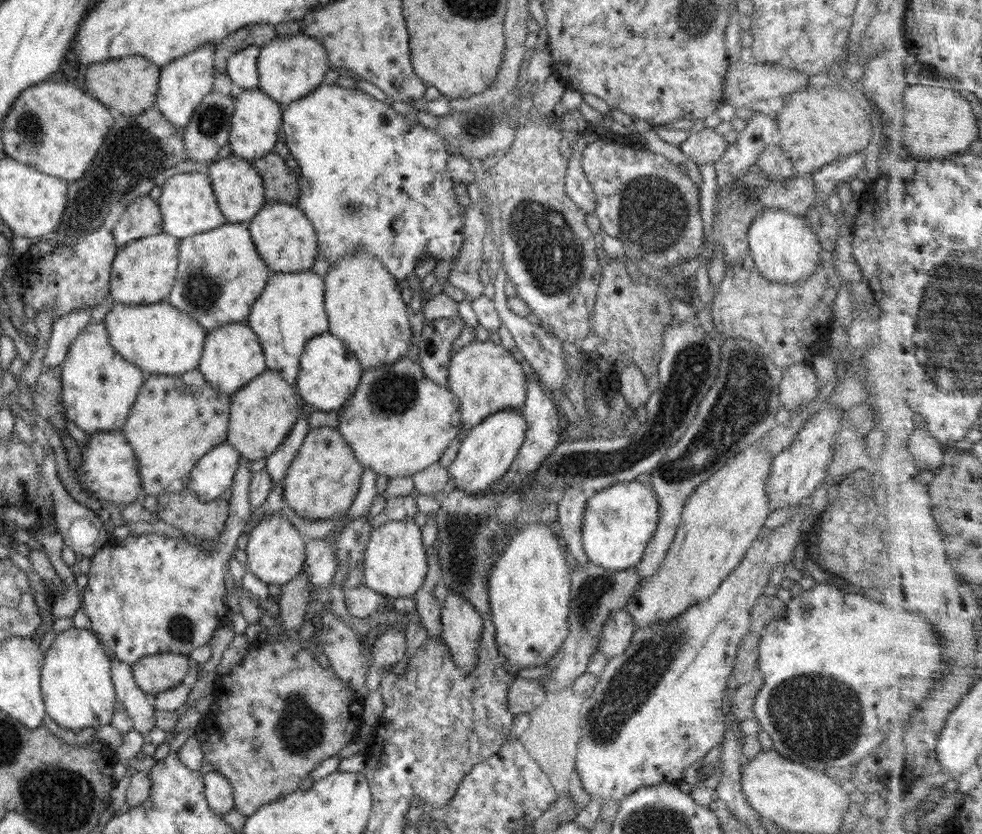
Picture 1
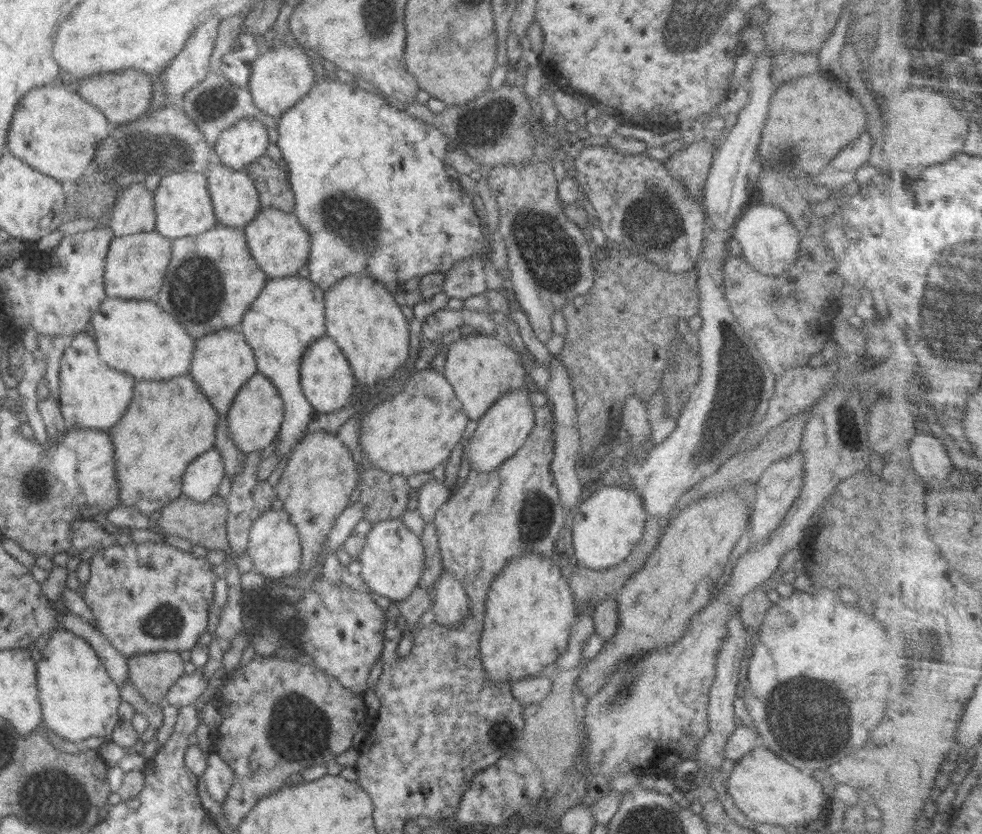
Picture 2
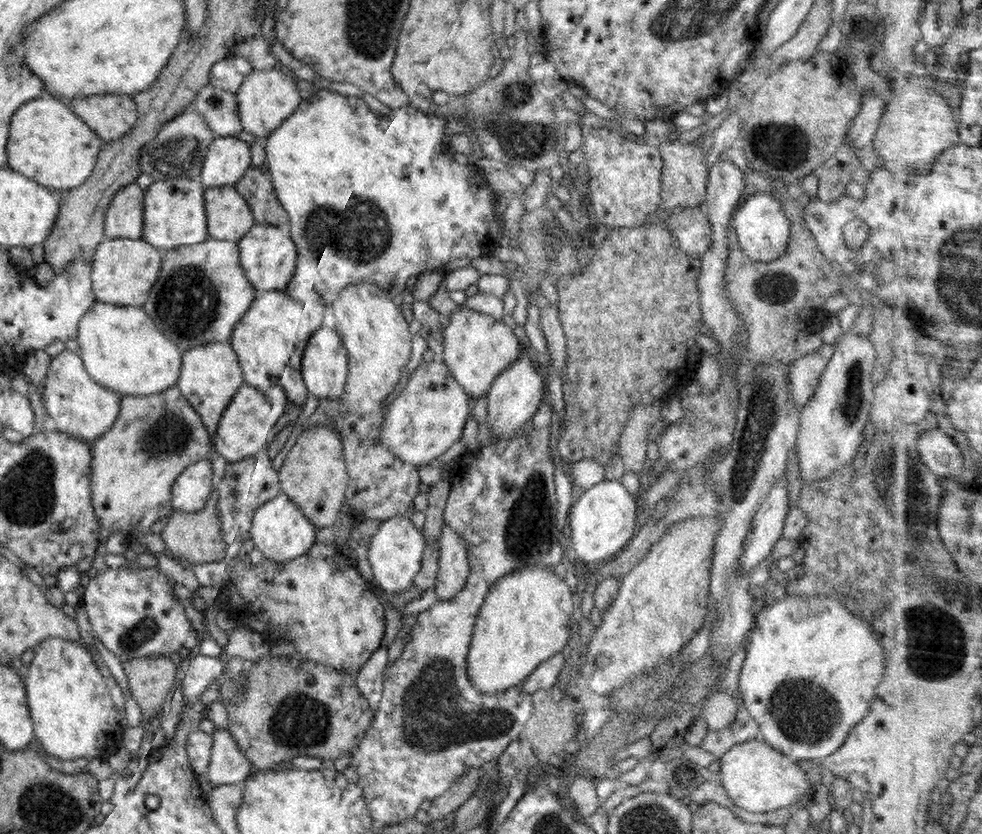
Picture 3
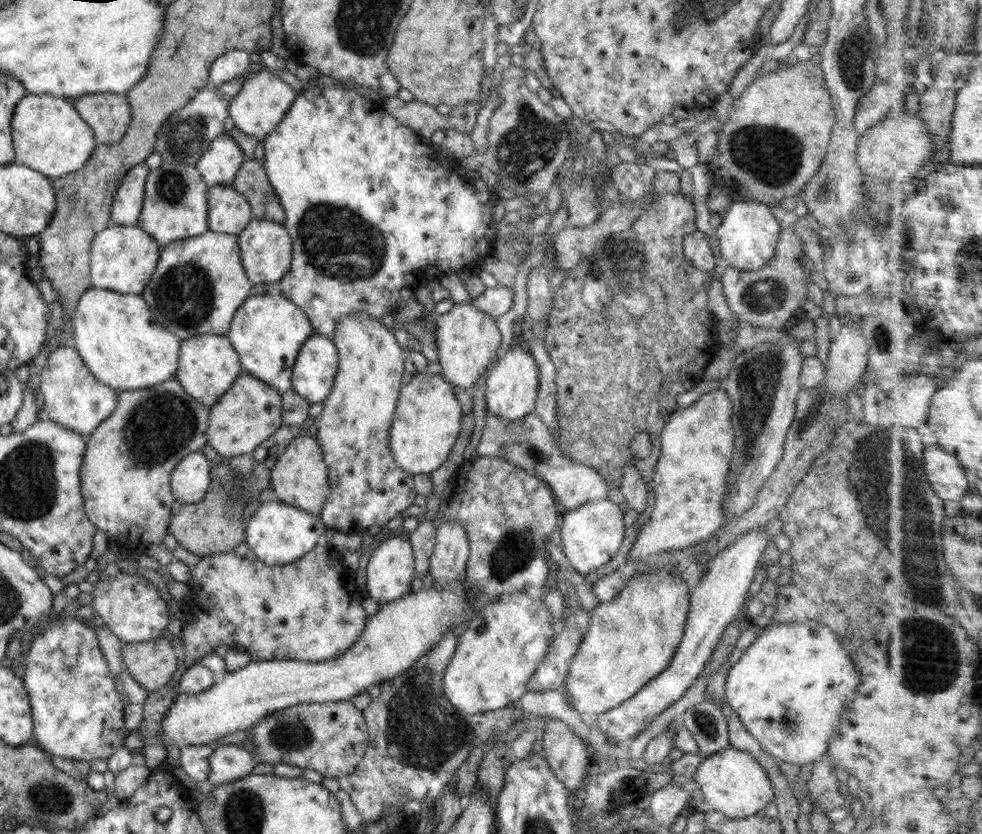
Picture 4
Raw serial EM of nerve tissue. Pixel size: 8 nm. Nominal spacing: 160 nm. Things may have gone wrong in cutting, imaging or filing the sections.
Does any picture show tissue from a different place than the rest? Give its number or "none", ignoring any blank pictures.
none

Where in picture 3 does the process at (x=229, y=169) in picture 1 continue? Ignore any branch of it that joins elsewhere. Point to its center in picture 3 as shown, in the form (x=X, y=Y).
(x=229, y=217)

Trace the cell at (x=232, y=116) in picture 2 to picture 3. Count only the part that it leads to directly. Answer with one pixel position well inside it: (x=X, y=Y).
(x=220, y=108)

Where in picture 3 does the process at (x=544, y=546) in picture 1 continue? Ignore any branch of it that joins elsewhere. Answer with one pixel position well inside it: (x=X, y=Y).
(x=528, y=616)

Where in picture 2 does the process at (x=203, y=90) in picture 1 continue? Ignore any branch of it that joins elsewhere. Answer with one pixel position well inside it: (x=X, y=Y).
(x=193, y=64)

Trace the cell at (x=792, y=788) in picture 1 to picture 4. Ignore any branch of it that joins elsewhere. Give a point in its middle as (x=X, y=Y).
(x=731, y=782)

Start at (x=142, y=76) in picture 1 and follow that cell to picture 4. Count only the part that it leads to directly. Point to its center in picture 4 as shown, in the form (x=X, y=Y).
(x=109, y=116)

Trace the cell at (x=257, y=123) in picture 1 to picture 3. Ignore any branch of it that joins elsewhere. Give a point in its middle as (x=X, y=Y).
(x=229, y=160)

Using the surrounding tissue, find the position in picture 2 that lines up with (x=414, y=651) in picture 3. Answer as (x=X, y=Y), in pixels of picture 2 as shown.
(x=410, y=661)

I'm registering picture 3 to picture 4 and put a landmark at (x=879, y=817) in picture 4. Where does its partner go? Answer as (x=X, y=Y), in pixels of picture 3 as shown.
(x=883, y=807)

